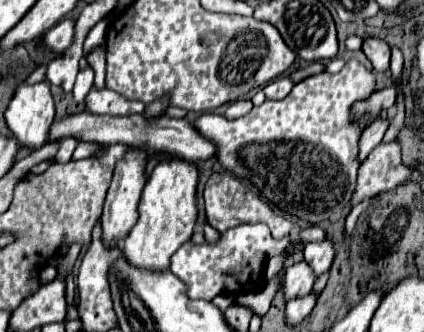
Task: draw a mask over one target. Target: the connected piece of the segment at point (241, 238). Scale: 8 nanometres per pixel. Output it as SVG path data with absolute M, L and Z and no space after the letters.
M244 223L244 225L238 225L238 227L232 227L228 231L224 231L220 235L218 241L214 243L192 243L192 241L186 241L174 255L172 255L172 265L170 265L170 271L188 287L186 295L188 299L202 299L202 301L212 301L216 295L238 295L238 293L244 293L244 291L258 291L262 285L264 285L264 265L270 257L274 255L280 255L286 251L290 239L274 239L270 235L270 229L264 225L264 223Z

